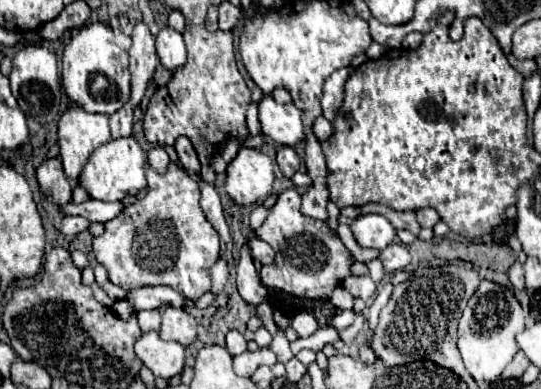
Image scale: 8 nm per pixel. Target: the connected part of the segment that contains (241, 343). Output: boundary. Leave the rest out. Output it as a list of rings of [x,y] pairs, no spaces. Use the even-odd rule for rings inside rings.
[[[229,331],[227,333],[227,351],[231,355],[241,355],[247,351],[247,341],[239,331]]]

